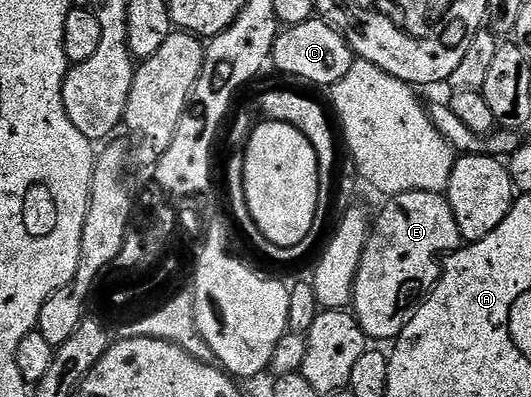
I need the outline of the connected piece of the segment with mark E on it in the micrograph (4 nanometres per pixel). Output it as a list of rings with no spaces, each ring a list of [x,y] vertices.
[[[406,192],[394,194],[374,218],[368,243],[354,280],[351,309],[369,339],[399,338],[414,312],[440,281],[442,259],[459,250],[462,239],[454,212],[444,194]]]

